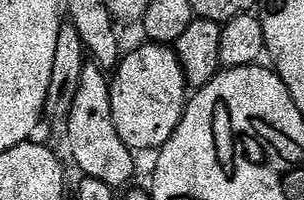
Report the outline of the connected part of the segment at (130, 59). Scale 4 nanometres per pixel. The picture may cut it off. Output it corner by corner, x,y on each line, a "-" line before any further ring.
146,42
145,47
137,47
118,62
111,75
111,117
115,121
115,133
134,153
140,151
156,152
175,133
185,112
187,84
185,74
179,65
177,52
172,46

